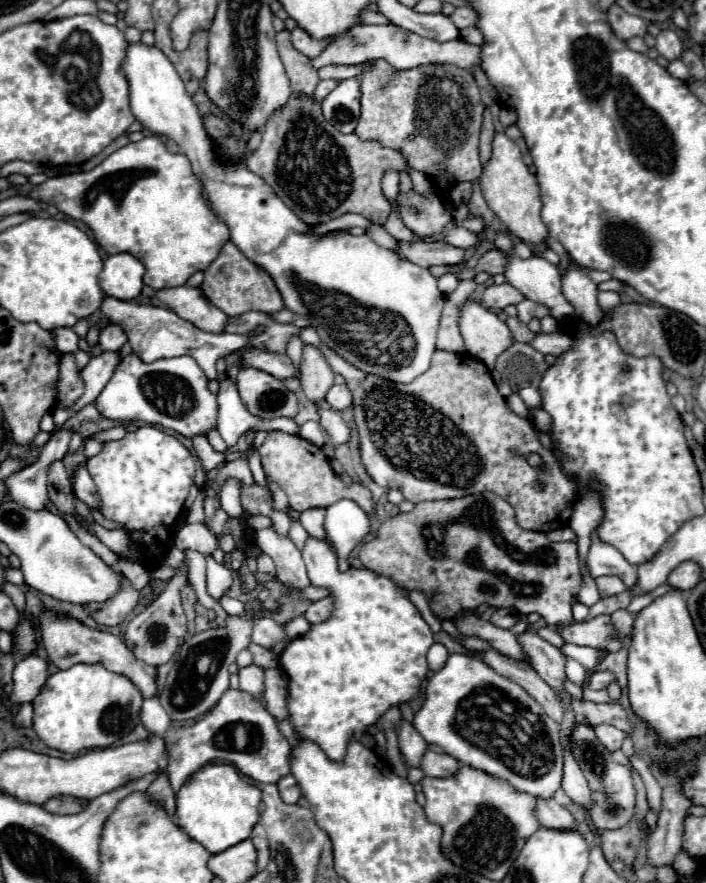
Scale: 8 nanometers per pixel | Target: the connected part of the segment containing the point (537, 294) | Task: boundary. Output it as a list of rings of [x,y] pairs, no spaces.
[[[504,231],[498,233],[498,237],[496,237],[496,247],[498,247],[502,253],[506,253],[506,257],[508,257],[508,267],[506,267],[506,271],[504,271],[504,277],[508,279],[510,285],[514,285],[526,299],[544,305],[554,319],[564,321],[564,319],[574,317],[574,309],[572,309],[572,305],[566,301],[566,297],[564,297],[564,293],[562,293],[562,285],[560,285],[562,277],[560,277],[556,265],[548,263],[548,261],[542,259],[542,257],[530,257],[530,259],[520,259],[520,257],[516,257],[516,253],[514,253],[514,249],[512,249],[512,237],[510,237],[508,233],[504,233]]]

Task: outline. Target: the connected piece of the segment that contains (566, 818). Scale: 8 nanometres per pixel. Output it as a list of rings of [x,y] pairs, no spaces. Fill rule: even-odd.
[[[554,799],[552,801],[540,801],[536,805],[536,817],[540,821],[542,827],[546,829],[554,829],[554,831],[578,831],[578,821],[574,819],[574,815],[558,805]]]

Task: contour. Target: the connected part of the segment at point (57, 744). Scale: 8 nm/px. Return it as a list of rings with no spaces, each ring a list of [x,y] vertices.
[[[102,663],[74,665],[50,675],[44,689],[32,701],[34,731],[48,747],[64,753],[104,749],[140,725],[142,701],[140,689],[128,677],[108,671]]]

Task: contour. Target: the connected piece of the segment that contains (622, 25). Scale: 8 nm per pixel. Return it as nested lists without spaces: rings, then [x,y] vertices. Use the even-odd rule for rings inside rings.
[[[612,5],[608,9],[608,21],[610,21],[612,31],[616,33],[616,37],[622,39],[622,41],[632,39],[632,37],[644,37],[646,35],[648,23],[642,17],[624,13],[624,9],[620,9],[618,5]]]

